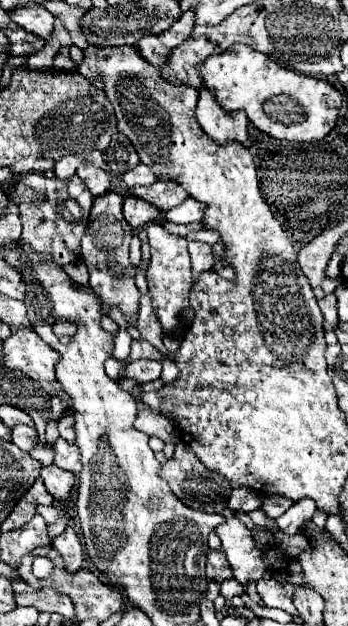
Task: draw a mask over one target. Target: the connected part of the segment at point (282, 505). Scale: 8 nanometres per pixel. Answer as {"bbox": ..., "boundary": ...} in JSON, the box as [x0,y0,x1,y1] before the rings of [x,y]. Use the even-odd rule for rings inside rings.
{"bbox":[261,497,293,519],"boundary":[[[265,497],[261,509],[267,513],[267,517],[277,519],[277,517],[281,517],[291,505],[293,505],[293,501],[289,501],[287,497]]]}

